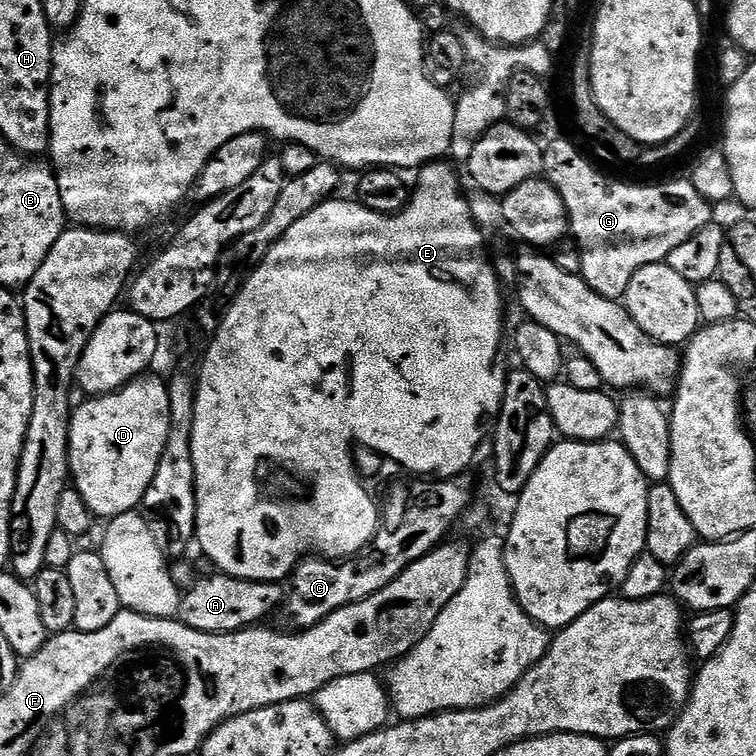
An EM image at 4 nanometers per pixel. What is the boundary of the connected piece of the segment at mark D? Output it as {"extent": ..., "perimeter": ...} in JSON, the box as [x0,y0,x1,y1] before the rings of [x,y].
{"extent":[68,375,170,522],"perimeter":[[[152,375],[138,376],[108,396],[85,399],[85,404],[77,403],[72,413],[68,435],[70,484],[78,494],[82,494],[93,517],[100,519],[101,516],[101,521],[107,522],[120,514],[137,511],[144,503],[154,470],[158,470],[158,458],[162,458],[162,450],[170,434],[170,394],[167,383]]]}

